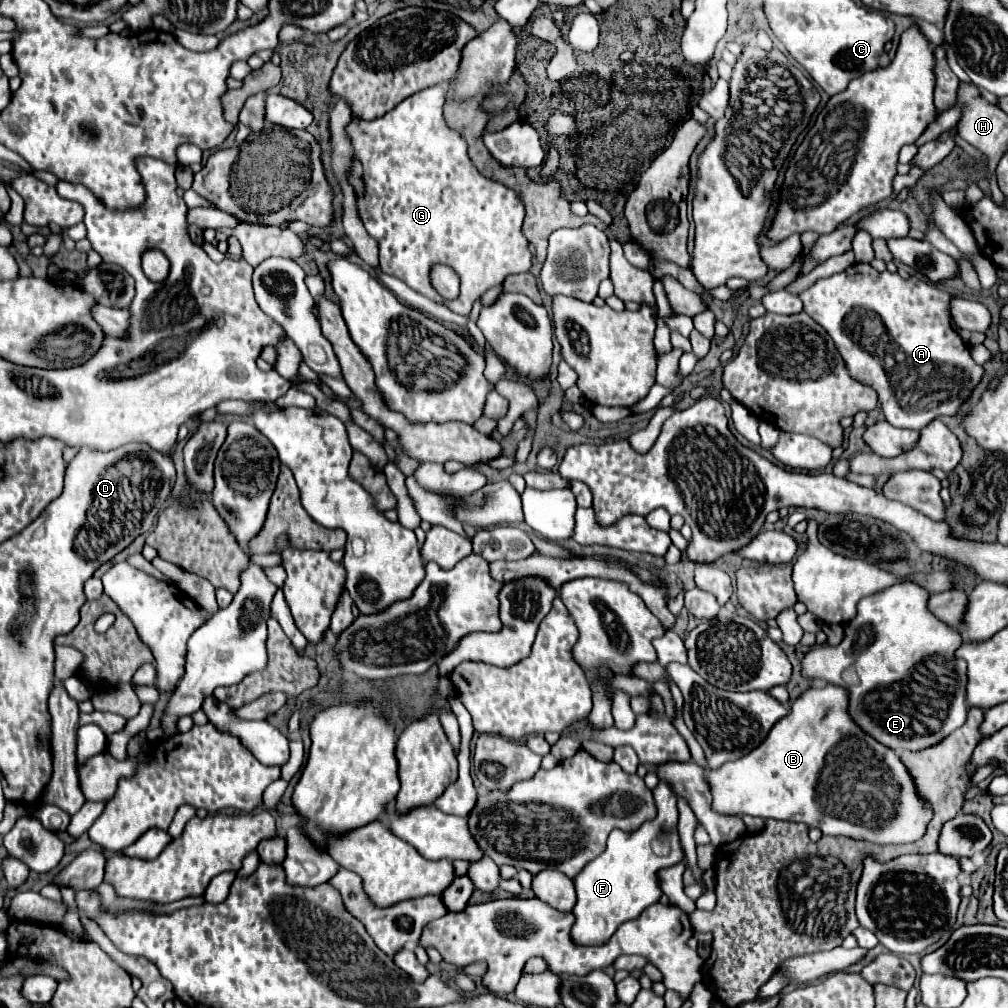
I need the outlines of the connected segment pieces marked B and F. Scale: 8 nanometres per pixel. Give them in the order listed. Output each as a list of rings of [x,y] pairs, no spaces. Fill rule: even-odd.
[[[824,685],[824,687],[810,687],[808,691],[804,691],[792,705],[792,711],[782,717],[772,729],[770,735],[760,743],[760,747],[756,747],[754,751],[750,751],[746,757],[724,763],[720,769],[710,771],[706,781],[712,793],[712,809],[720,815],[734,815],[734,817],[762,817],[762,819],[782,819],[782,821],[800,821],[806,823],[808,827],[816,827],[820,829],[824,835],[846,835],[846,837],[854,837],[854,839],[866,839],[878,845],[884,843],[908,843],[908,841],[916,841],[918,837],[924,835],[926,823],[930,821],[930,807],[916,795],[912,779],[906,771],[906,767],[902,765],[902,761],[898,759],[898,755],[894,751],[890,751],[888,747],[876,743],[868,733],[864,733],[846,713],[846,703],[848,703],[848,693],[840,687],[834,685]]]
[[[658,783],[656,787],[656,799],[658,799],[658,815],[654,821],[642,823],[632,833],[624,833],[614,829],[608,837],[606,851],[600,853],[594,861],[590,861],[584,871],[580,871],[574,877],[574,887],[578,901],[572,909],[576,921],[572,925],[572,939],[578,945],[602,945],[606,943],[612,933],[622,925],[624,921],[630,921],[638,917],[646,907],[654,905],[662,891],[658,887],[656,871],[662,867],[670,867],[682,859],[682,847],[678,841],[678,833],[670,829],[670,823],[678,823],[678,807],[676,807],[676,795],[666,783]],[[660,831],[672,831],[668,837],[670,853],[668,855],[656,855],[652,851],[652,841],[658,839]]]

